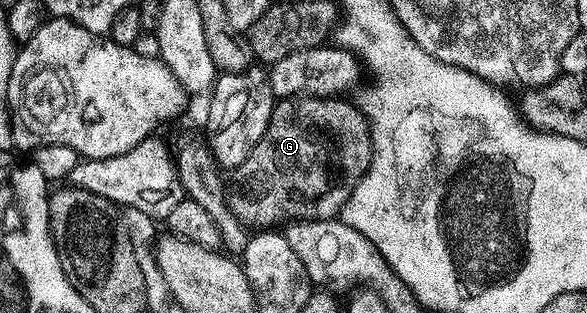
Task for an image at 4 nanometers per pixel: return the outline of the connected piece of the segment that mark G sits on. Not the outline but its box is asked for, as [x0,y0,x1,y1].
[229,97,371,227]

